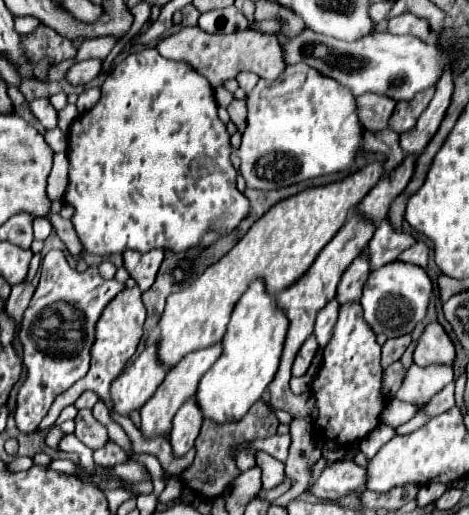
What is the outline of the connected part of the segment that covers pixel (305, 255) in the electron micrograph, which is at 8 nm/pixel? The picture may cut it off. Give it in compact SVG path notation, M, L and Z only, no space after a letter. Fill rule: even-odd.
M372 162L352 176L326 186L306 188L290 198L274 204L264 216L250 226L250 230L236 242L236 246L216 264L212 264L192 286L168 296L166 310L160 318L160 360L172 368L182 356L212 346L222 340L232 308L246 292L248 284L256 278L264 278L266 290L276 294L292 286L316 260L320 250L332 240L332 236L344 226L348 212L360 204L360 200L374 188L384 176L384 164Z

